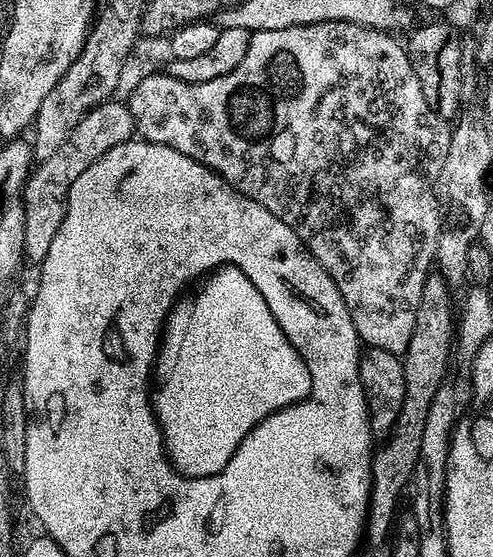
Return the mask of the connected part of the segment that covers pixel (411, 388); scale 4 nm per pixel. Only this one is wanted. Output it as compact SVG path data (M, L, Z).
M439 273L428 274L423 280L421 289L421 301L417 305L417 321L413 325L413 337L409 337L409 345L403 354L403 372L405 373L405 401L401 401L401 413L397 413L397 421L393 425L391 434L382 440L383 447L374 452L371 457L371 501L367 508L367 522L365 524L365 535L369 540L383 539L392 532L393 520L396 518L395 506L399 503L399 490L401 492L408 486L408 479L417 465L418 453L421 449L421 437L424 436L426 414L433 404L433 397L437 396L440 386L448 378L447 366L451 363L451 351L453 355L453 344L457 339L457 307L451 304L452 287Z

